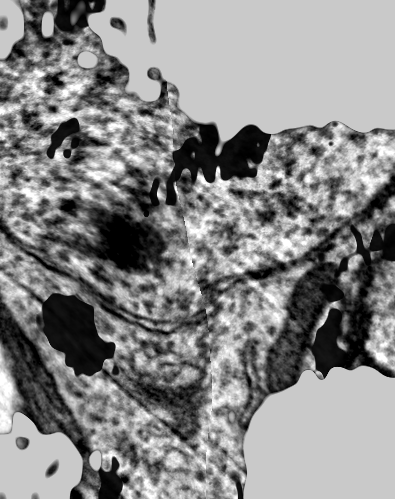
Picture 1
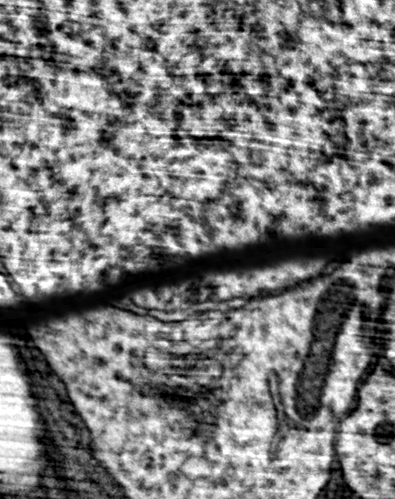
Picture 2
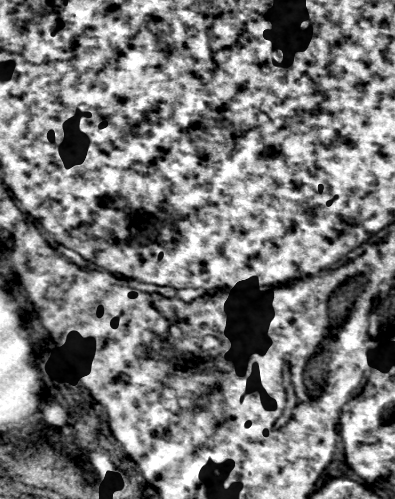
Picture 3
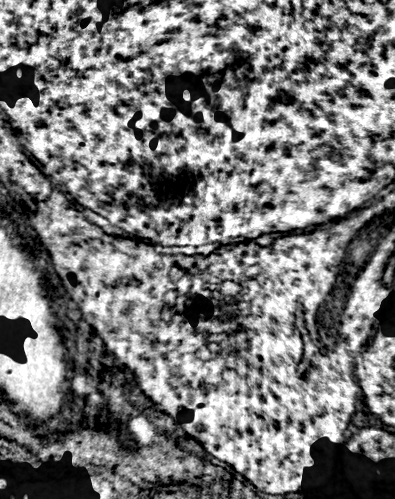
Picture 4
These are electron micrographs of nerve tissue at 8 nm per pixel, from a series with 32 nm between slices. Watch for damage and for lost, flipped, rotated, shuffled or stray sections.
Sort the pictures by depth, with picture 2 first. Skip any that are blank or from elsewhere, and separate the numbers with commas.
2, 1, 4, 3

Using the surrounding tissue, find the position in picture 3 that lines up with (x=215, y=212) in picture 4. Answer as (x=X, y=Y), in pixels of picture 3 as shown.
(x=201, y=256)

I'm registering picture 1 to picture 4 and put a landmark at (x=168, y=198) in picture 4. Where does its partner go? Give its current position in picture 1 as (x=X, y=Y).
(x=123, y=252)

